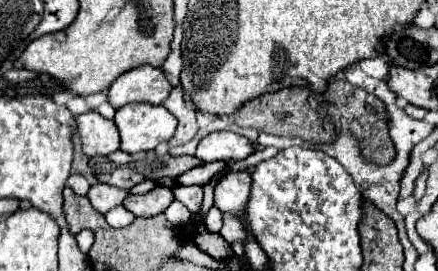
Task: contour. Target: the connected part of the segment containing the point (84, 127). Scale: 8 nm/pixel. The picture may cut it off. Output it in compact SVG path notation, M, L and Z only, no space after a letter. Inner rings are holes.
M95 111L79 115L75 121L77 121L77 135L81 137L83 153L87 157L109 155L119 149L119 131L115 129L113 121L103 119Z

